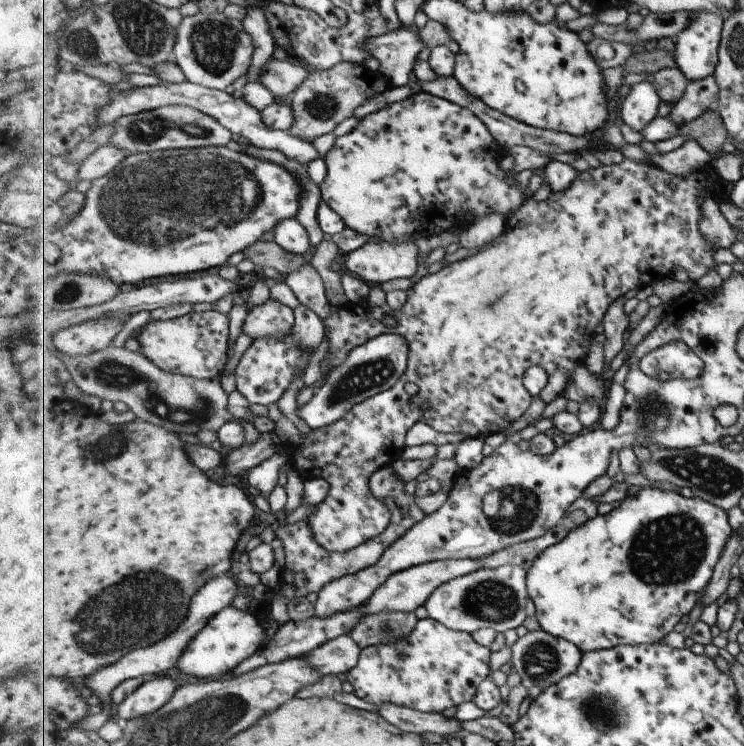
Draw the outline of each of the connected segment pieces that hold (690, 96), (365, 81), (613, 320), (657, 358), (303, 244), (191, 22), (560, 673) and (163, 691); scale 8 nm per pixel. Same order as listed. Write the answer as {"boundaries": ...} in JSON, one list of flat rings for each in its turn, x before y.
{"boundaries":[[[714,75,690,82,683,98,676,102,669,115,677,124,697,120,707,110,716,107,719,98,721,98,721,88]],[[340,62,329,70,314,70,306,75,307,80,294,92,291,107,296,122,289,132,295,138,315,142,317,138,335,132,343,120,355,115,355,110,369,98,383,94,392,88,391,82,380,70,373,72,365,65,357,66,351,62]],[[624,296,617,298,609,307,603,320,604,334,607,336,607,340,604,342,607,367,611,365,615,356,623,350,626,341,624,336,632,328,629,323,629,314,625,314,625,310,623,310,625,301]],[[673,342,641,354,639,368,647,376,666,382,673,379,697,380,705,362,685,342]],[[297,218,281,221,274,230,274,240,279,246,296,255,311,250,309,231]],[[200,12,183,18,173,50,175,62,184,70,189,81,220,91,231,86,237,78,246,76,251,68,254,52,253,38,245,30,243,20,229,18,223,13,206,15]],[[545,629,531,631,518,640,511,647,512,657,509,668,515,670,521,678,521,684,528,688,541,688,547,690,549,686,556,686,569,674,577,672,584,652,569,639,557,638]],[[160,675,149,678,133,694,130,694,120,705,117,706,117,714,121,722,157,712,163,708,179,688,169,677]]]}

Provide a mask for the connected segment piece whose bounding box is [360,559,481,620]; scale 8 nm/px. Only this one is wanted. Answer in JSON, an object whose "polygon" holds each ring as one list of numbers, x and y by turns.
{"polygon":[[449,559,425,563,393,573,389,580,375,590,373,596,363,604,365,610,363,610,360,620,367,616,373,616,373,614,381,614,381,612,415,612,417,606,424,606,431,594,442,584,479,569,481,569,481,559]]}

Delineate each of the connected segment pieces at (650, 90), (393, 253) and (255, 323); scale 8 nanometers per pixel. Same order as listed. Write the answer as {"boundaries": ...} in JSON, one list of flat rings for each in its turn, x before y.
{"boundaries":[[[650,77,645,82,634,84,630,93,622,98,620,116,630,128,639,133,657,118,661,106,662,98,652,80,653,77]],[[370,239,348,253,346,271,372,286,395,278,411,278,419,268,419,246,415,242,385,242]],[[269,298,263,304,252,306,242,325,242,333,246,334,251,341,259,340,259,338,281,338,290,333,291,325,296,321,294,309,291,306,285,306,277,300]]]}

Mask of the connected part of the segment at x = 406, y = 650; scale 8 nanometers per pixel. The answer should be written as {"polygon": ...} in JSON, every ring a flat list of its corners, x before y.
{"polygon":[[427,617,419,619,415,630,403,637,403,640,361,648,359,664,351,672,346,672,346,675,347,681,355,688,356,695,377,706,389,702,423,712,445,712,447,708,456,708,474,700,481,683,492,674,489,660,491,650,478,643,472,633,453,630,442,622]]}

